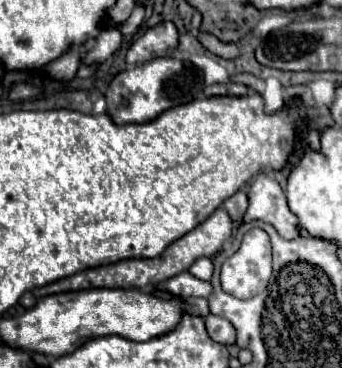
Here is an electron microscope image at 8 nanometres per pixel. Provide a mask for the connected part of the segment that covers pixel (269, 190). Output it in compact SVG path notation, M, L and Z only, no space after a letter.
M266 174L254 176L252 184L246 186L246 194L248 194L248 210L244 216L246 222L252 220L268 222L276 228L276 232L284 240L296 238L300 234L298 218L290 212L286 196L274 176Z

